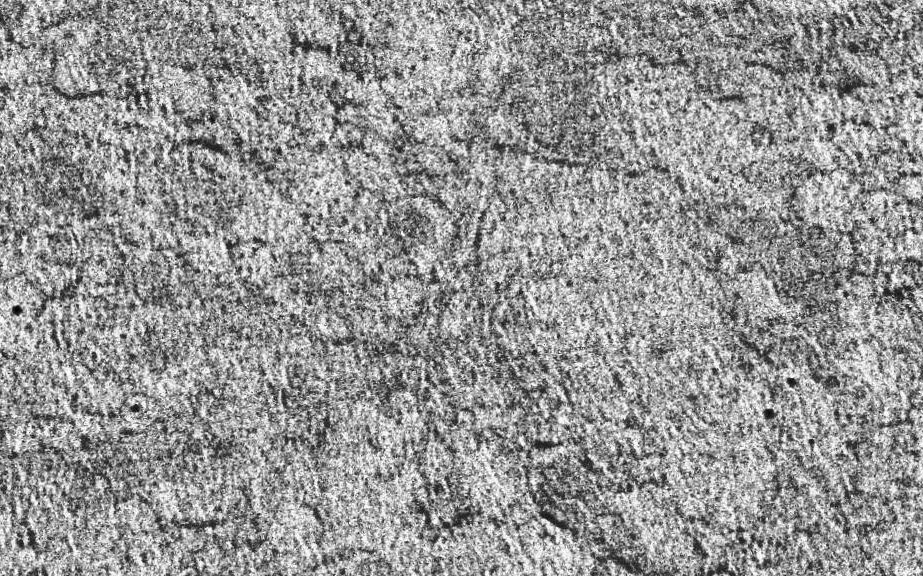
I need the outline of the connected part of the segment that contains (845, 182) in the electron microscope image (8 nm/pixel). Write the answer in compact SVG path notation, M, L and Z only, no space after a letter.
M835 169L835 171L815 171L799 181L799 185L793 191L793 209L799 221L807 225L815 225L819 229L827 231L843 231L851 233L855 223L865 221L865 213L861 207L863 189L857 179L851 177L847 169Z

